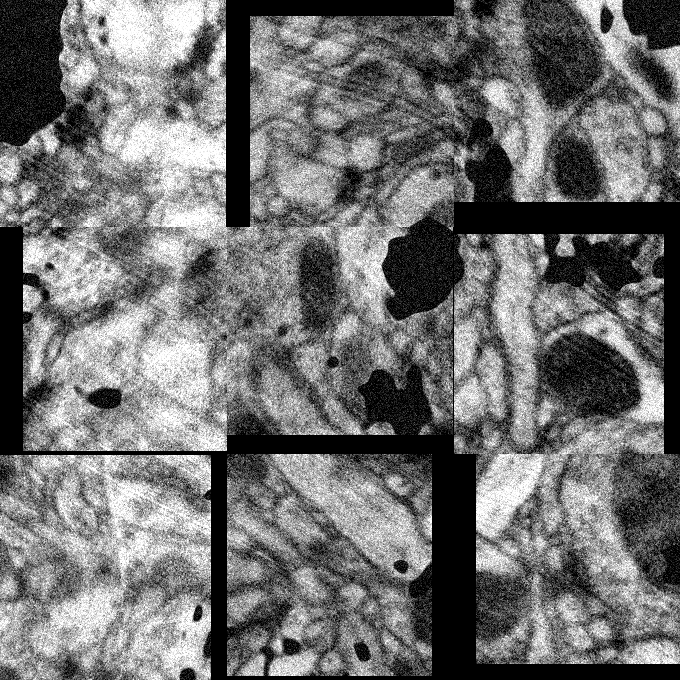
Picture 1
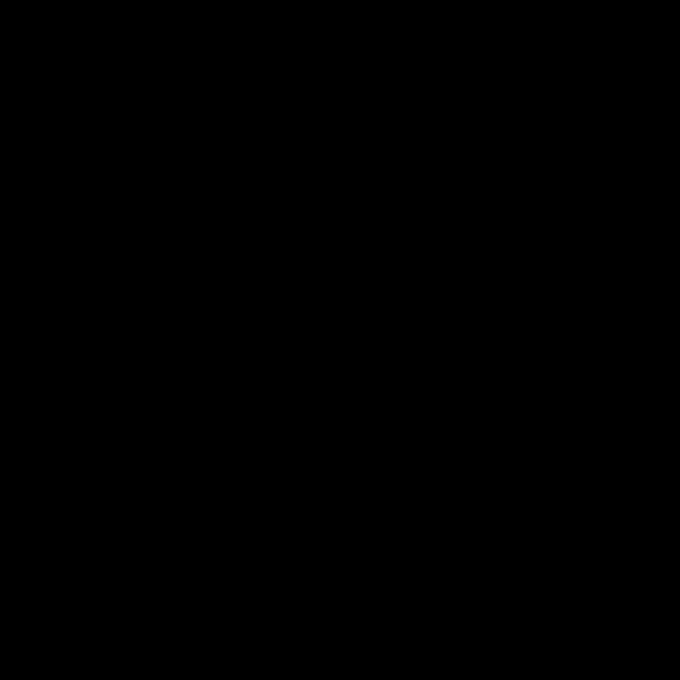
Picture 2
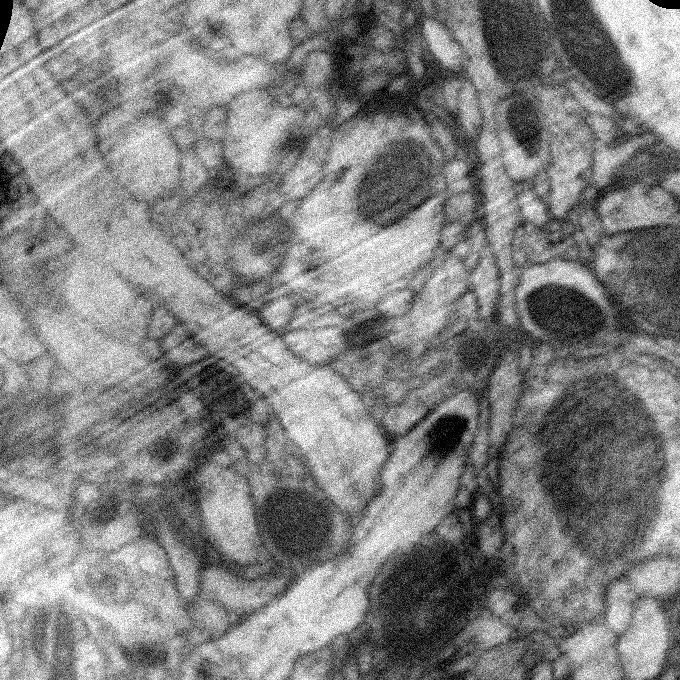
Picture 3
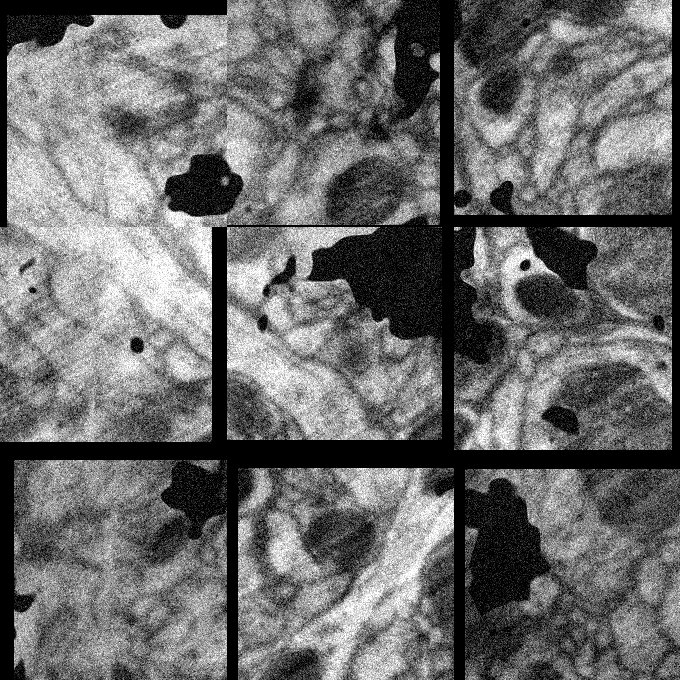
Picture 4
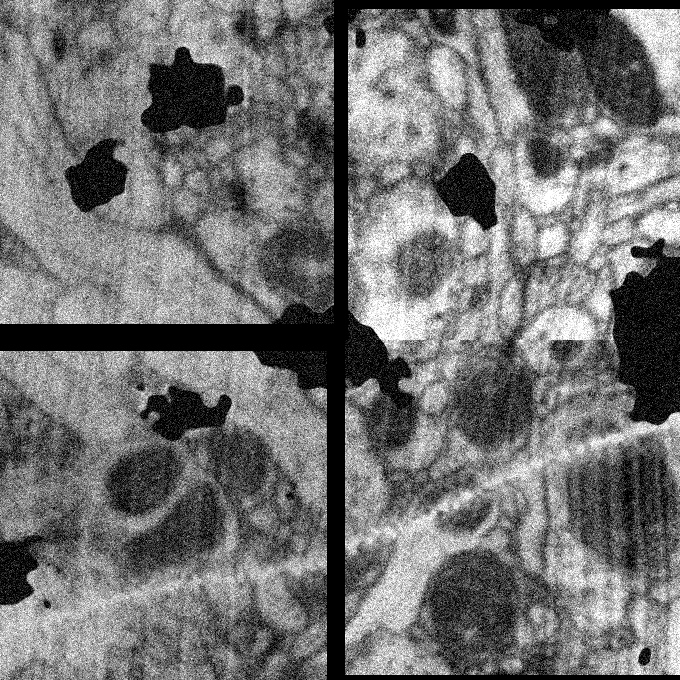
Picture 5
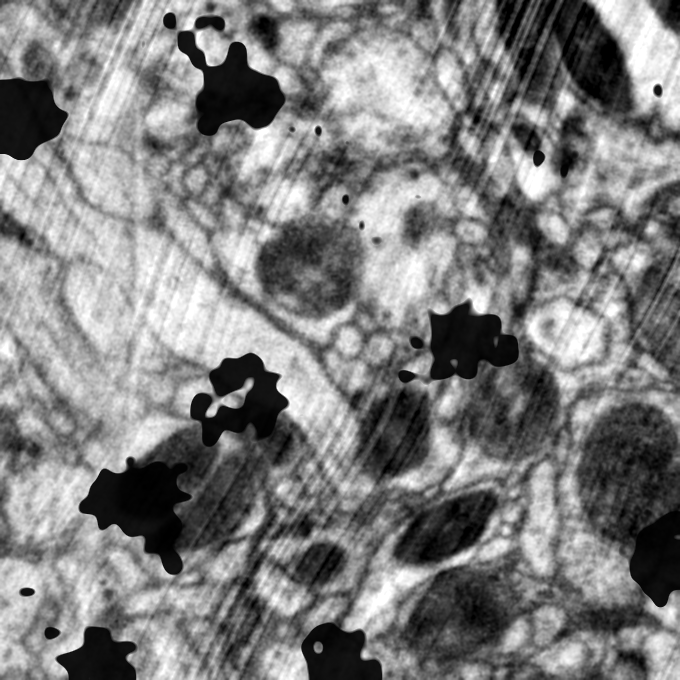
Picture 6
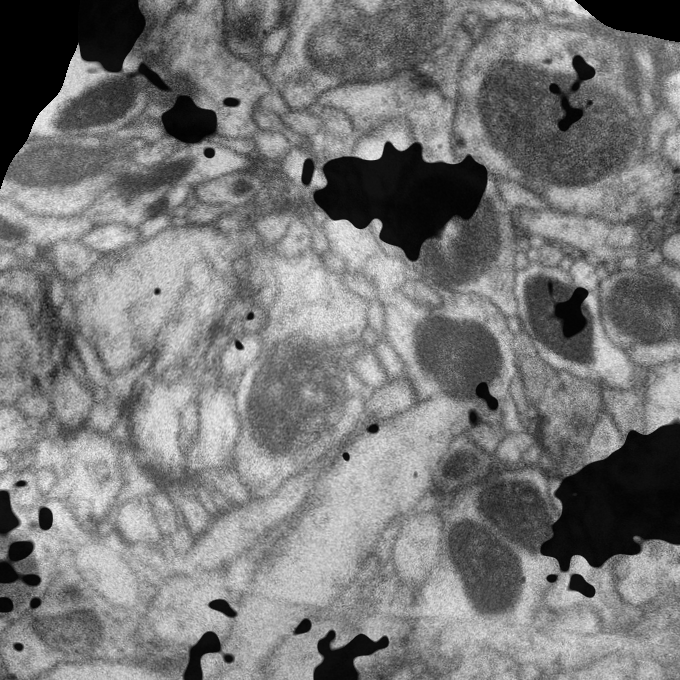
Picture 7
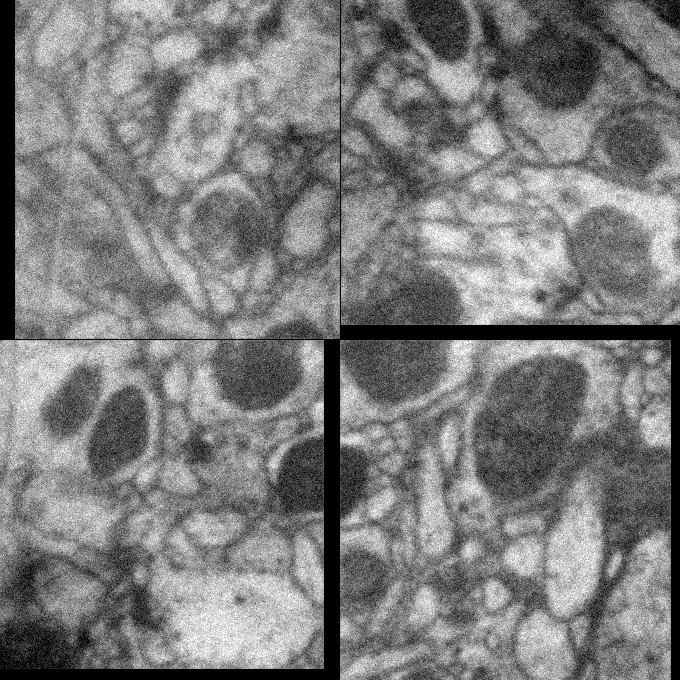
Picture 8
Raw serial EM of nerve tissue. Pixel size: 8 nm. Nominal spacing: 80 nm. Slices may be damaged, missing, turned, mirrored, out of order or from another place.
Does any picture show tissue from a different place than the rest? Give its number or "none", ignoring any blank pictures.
none

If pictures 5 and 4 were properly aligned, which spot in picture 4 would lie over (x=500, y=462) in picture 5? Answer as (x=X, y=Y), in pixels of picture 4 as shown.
(x=483, y=404)

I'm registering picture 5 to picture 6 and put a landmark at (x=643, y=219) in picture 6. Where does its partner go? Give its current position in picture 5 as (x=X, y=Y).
(x=649, y=209)

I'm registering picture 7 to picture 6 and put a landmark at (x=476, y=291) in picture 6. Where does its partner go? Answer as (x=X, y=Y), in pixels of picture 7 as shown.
(x=352, y=240)

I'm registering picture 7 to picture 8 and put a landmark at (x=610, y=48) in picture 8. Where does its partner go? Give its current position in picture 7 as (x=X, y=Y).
(x=157, y=42)

